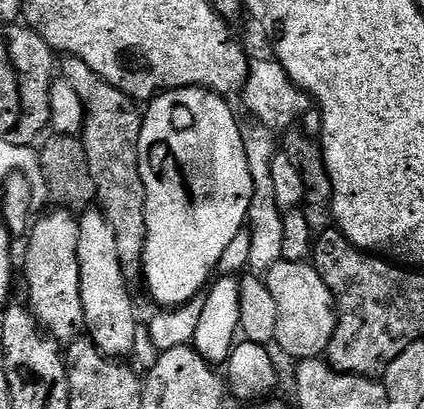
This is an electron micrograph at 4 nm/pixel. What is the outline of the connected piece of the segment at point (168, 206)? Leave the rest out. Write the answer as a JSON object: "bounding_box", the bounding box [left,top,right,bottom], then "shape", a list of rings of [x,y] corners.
{"bounding_box":[139,86,253,308],"shape":[[[185,86],[179,90],[164,90],[145,107],[142,119],[142,131],[139,134],[139,172],[143,178],[144,192],[146,193],[146,245],[142,254],[142,275],[146,290],[159,302],[159,307],[173,308],[182,306],[194,298],[199,297],[207,284],[215,277],[218,261],[236,237],[242,227],[247,225],[249,204],[253,198],[253,180],[249,171],[248,156],[245,154],[244,140],[242,139],[243,127],[234,119],[234,110],[229,106],[227,99],[213,90],[204,90],[201,86]]]}

